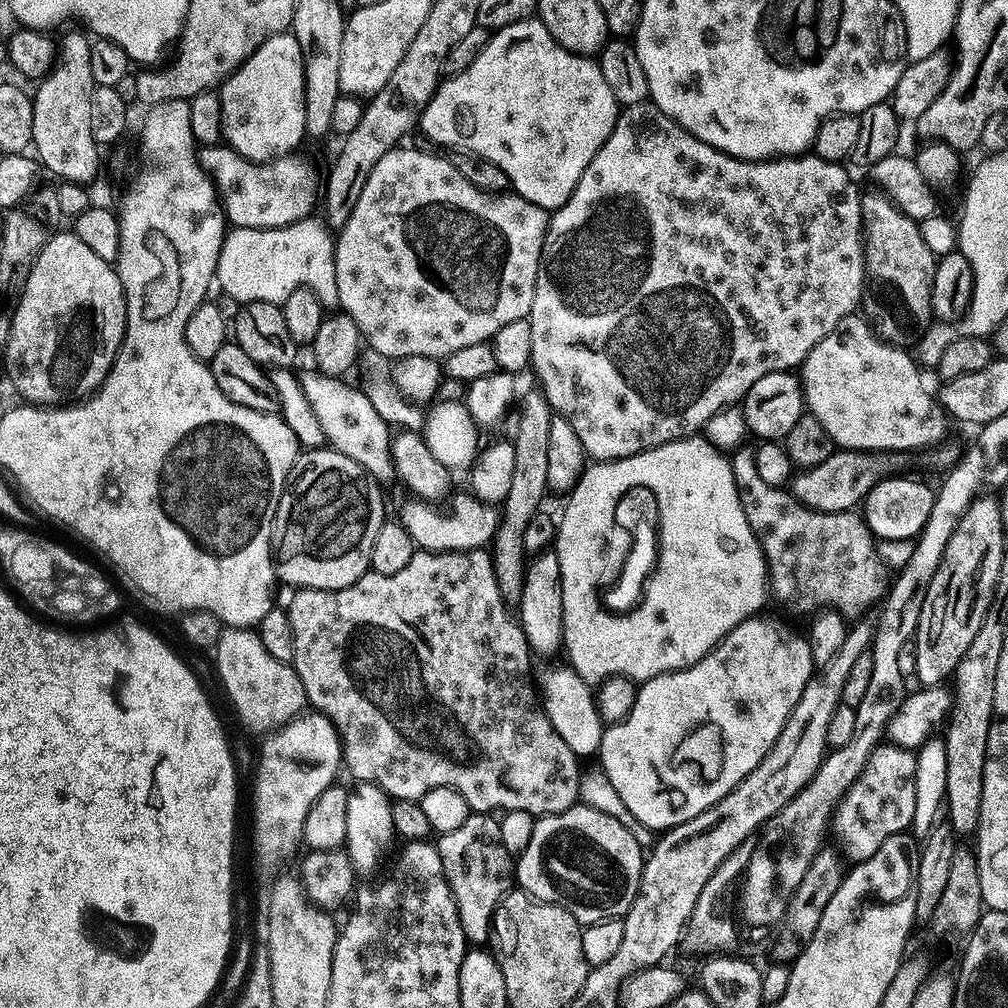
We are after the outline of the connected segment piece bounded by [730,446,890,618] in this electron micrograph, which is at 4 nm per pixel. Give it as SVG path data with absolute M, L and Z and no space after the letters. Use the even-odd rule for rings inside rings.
M741 446L731 453L730 463L736 489L746 514L746 522L760 539L760 549L768 564L768 582L771 595L780 604L785 604L792 612L812 612L831 610L845 618L860 618L863 612L883 601L890 587L890 568L885 557L876 549L877 537L872 535L863 515L850 512L816 512L800 503L791 491L775 484L762 482L756 469L756 453L748 446Z

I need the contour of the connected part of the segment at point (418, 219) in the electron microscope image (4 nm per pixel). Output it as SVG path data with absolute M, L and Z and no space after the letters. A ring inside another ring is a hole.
M404 147L391 148L386 154L382 154L382 158L378 158L374 170L370 170L370 178L366 178L366 186L362 186L362 194L358 194L358 202L354 202L350 218L335 237L339 307L343 315L350 317L358 326L363 343L379 354L389 358L410 355L447 358L454 354L454 350L462 350L462 346L491 341L492 337L498 334L498 330L502 330L502 326L523 320L530 314L550 212L549 209L539 208L534 202L517 196L511 190L483 192L453 166L447 155L435 156L434 153L423 152L420 148Z

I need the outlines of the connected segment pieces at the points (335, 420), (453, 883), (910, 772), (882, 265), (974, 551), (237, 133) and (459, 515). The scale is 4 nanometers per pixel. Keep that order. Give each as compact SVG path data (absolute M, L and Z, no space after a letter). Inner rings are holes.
M310 366L299 369L297 376L329 447L358 462L372 479L384 484L388 480L393 481L395 468L392 460L390 424L378 414L362 389L353 383L348 384L349 381L341 377L323 375L319 369Z
M469 814L466 822L458 826L458 830L450 830L439 837L436 849L442 858L448 885L456 900L456 909L458 918L462 922L465 941L472 946L487 945L492 935L492 916L496 913L496 907L500 905L500 899L514 884L514 856L508 853L502 844L499 819L492 814Z
M891 742L881 743L858 774L848 793L841 798L830 821L831 831L836 831L836 840L840 843L839 851L859 862L870 858L886 838L911 829L914 818L914 774L916 752L900 748Z
M883 194L860 197L864 233L866 299L862 308L881 340L897 346L912 346L934 324L932 283L936 260L922 240L919 223L911 220Z
M981 494L972 500L970 506L959 519L958 526L955 527L954 533L951 534L949 542L946 544L946 550L943 551L942 561L939 562L938 570L935 571L934 578L931 579L930 586L927 588L926 600L922 606L922 612L919 615L919 624L916 627L916 635L914 637L915 648L915 679L921 681L923 687L937 687L943 683L944 678L948 679L955 673L958 662L961 661L966 649L974 640L974 634L978 632L978 627L984 621L986 610L989 609L990 602L993 600L994 590L996 589L998 574L1001 572L1002 558L1006 555L1004 548L1004 532L1006 525L1002 522L1001 506L999 497L994 494Z
M291 31L280 32L271 36L237 72L232 73L218 89L222 102L222 122L224 123L223 139L228 140L227 147L244 156L247 160L274 160L277 156L287 156L295 153L300 139L306 136L304 123L306 122L306 106L304 105L304 63L302 50L298 46L296 37Z
M465 494L456 501L451 501L452 509L446 516L439 512L439 507L419 498L413 499L398 513L398 519L410 538L416 543L417 549L429 552L447 552L449 550L467 550L470 548L484 548L491 545L498 523L498 512L493 505L481 504L475 496Z

